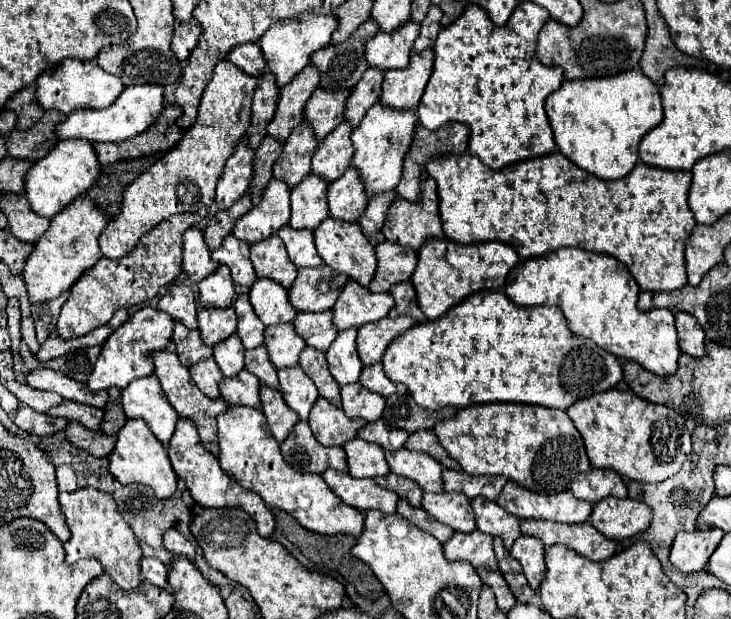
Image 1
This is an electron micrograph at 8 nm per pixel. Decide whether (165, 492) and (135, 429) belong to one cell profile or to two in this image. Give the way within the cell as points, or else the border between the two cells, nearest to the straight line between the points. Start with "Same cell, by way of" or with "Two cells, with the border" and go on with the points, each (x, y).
Same cell, by way of (146, 458)

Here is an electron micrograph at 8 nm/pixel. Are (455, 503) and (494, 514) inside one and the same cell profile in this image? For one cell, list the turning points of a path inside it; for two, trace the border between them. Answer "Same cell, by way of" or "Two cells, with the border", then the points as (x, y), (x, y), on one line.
Two cells, with the border (470, 499), (471, 506), (473, 507), (473, 512), (475, 515), (476, 529)

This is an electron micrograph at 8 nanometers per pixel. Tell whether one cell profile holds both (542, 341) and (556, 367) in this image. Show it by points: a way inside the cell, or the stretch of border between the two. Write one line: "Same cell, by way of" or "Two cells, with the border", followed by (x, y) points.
Same cell, by way of (546, 356)

